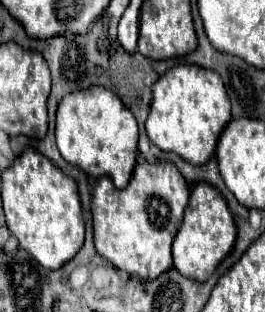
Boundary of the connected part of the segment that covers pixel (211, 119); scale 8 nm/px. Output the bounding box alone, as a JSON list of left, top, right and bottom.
[146,65,230,165]

